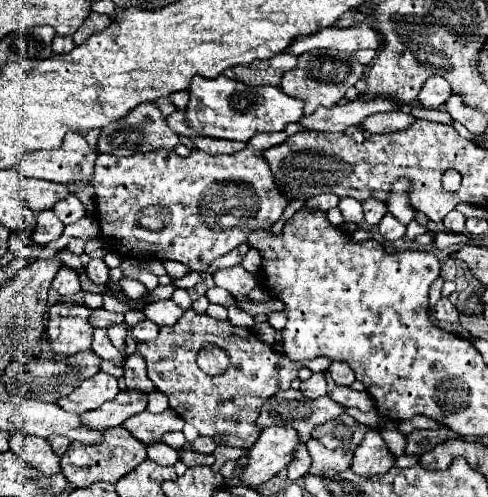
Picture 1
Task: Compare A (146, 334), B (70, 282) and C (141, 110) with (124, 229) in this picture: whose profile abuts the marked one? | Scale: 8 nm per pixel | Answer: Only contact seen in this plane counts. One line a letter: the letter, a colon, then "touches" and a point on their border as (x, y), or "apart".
A: apart
B: apart
C: touches (135, 152)

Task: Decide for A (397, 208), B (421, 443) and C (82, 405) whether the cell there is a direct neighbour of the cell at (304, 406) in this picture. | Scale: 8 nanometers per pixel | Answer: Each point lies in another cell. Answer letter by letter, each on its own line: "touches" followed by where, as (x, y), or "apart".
A: apart
B: apart
C: apart

